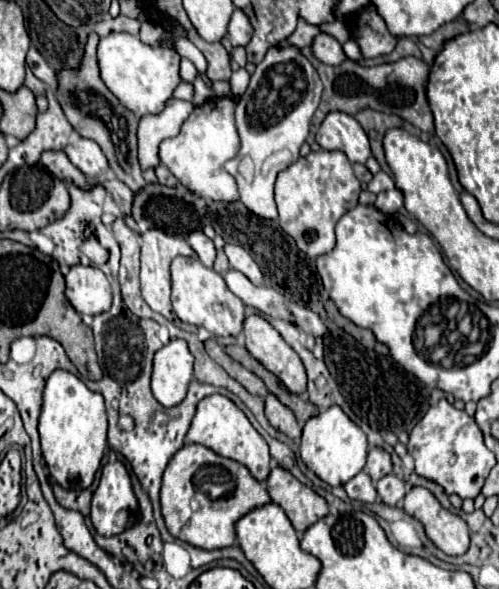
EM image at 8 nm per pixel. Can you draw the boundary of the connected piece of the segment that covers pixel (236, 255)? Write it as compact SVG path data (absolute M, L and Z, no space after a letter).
M227 244L227 246L225 246L225 254L227 254L227 258L229 258L231 268L243 272L253 284L261 286L263 274L261 274L261 270L259 270L259 266L255 264L255 260L253 260L241 246L237 246L237 244Z

